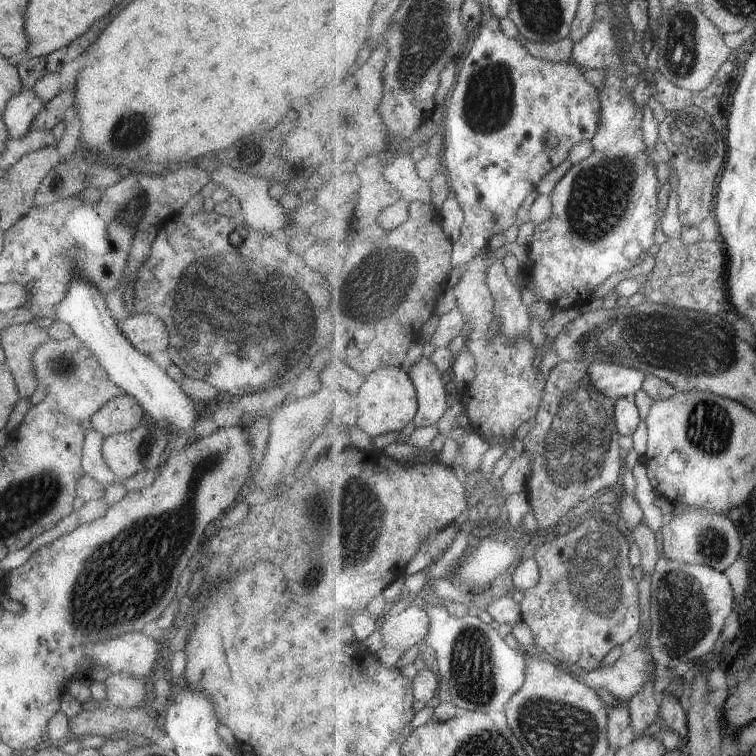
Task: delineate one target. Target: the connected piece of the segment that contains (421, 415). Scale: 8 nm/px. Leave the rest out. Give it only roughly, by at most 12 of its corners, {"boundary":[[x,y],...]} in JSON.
{"boundary":[[431,357],[409,374],[418,394],[411,429],[435,427],[449,408],[443,374]]}

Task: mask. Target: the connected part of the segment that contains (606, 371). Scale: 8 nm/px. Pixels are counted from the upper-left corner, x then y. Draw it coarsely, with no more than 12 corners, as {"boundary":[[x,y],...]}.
{"boundary":[[593,363],[589,379],[615,399],[643,389],[643,370],[618,363]]}

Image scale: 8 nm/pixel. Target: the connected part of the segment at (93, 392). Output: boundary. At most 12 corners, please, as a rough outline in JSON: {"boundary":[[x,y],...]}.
{"boundary":[[74,335],[31,354],[37,386],[79,424],[125,394]]}

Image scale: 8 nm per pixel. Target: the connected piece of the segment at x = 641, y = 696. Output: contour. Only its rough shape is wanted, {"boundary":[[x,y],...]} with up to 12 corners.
{"boundary":[[647,682],[628,703],[634,738],[661,716],[653,696],[653,682]]}

